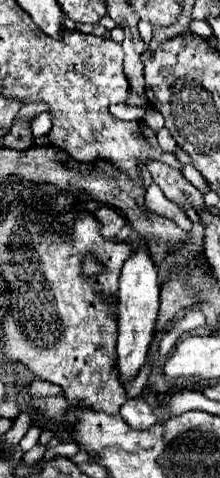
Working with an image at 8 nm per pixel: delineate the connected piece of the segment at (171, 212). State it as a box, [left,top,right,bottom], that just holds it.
[146,186,192,230]

